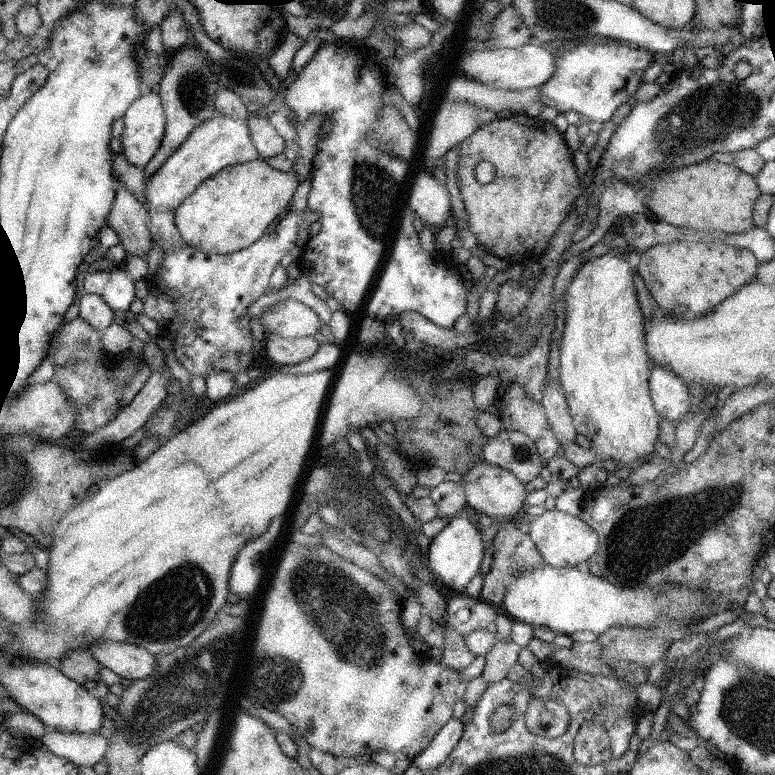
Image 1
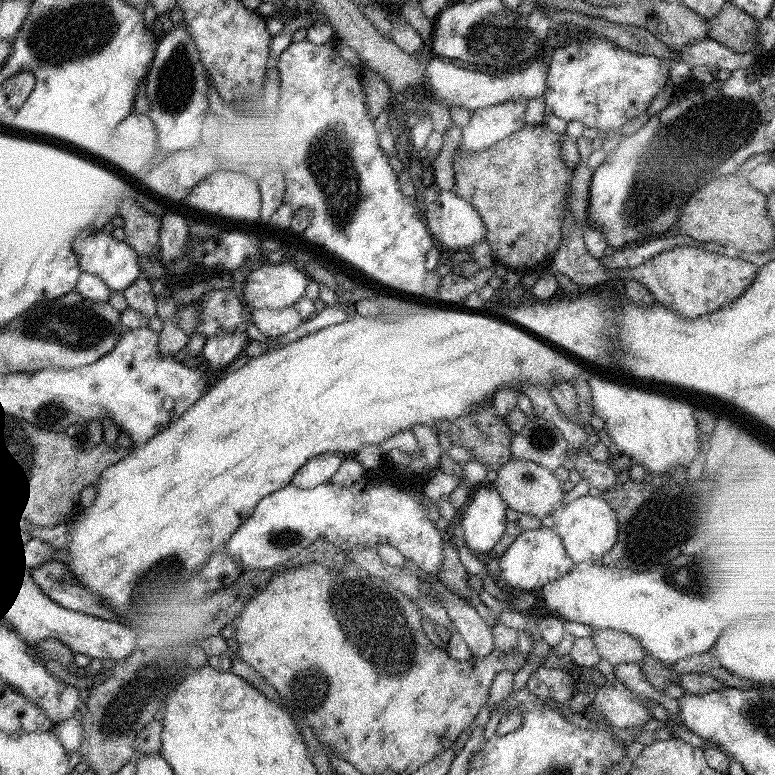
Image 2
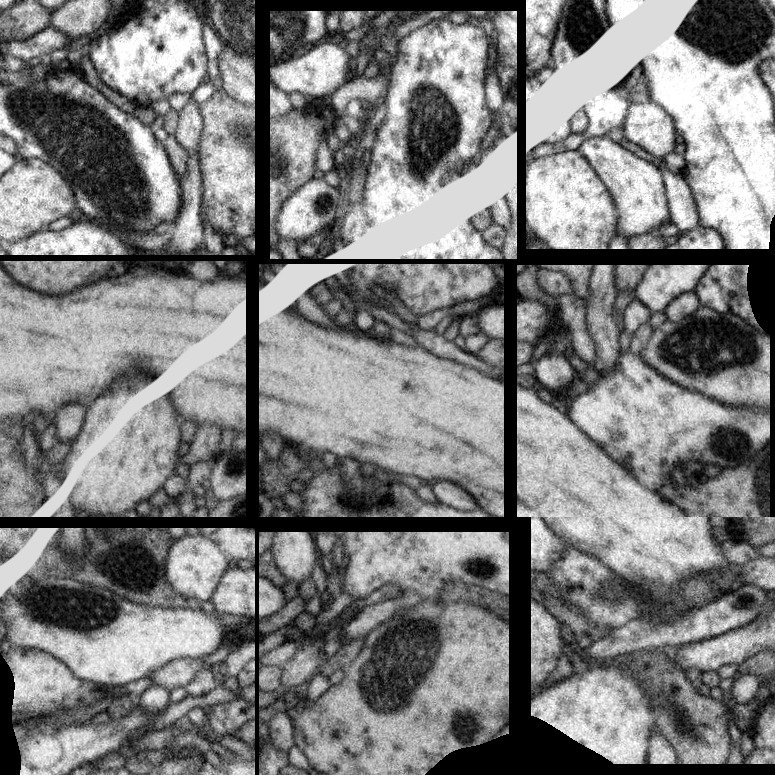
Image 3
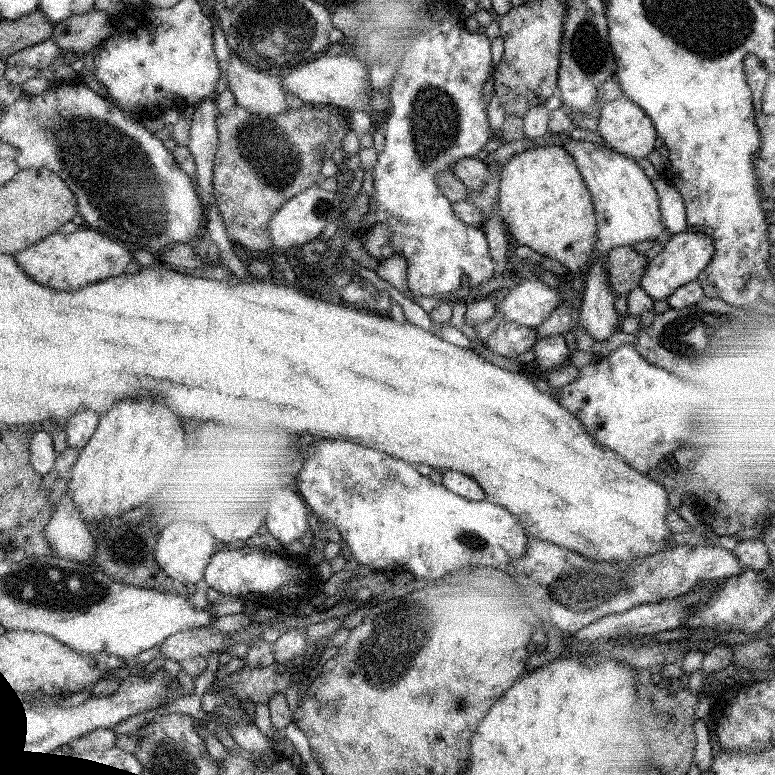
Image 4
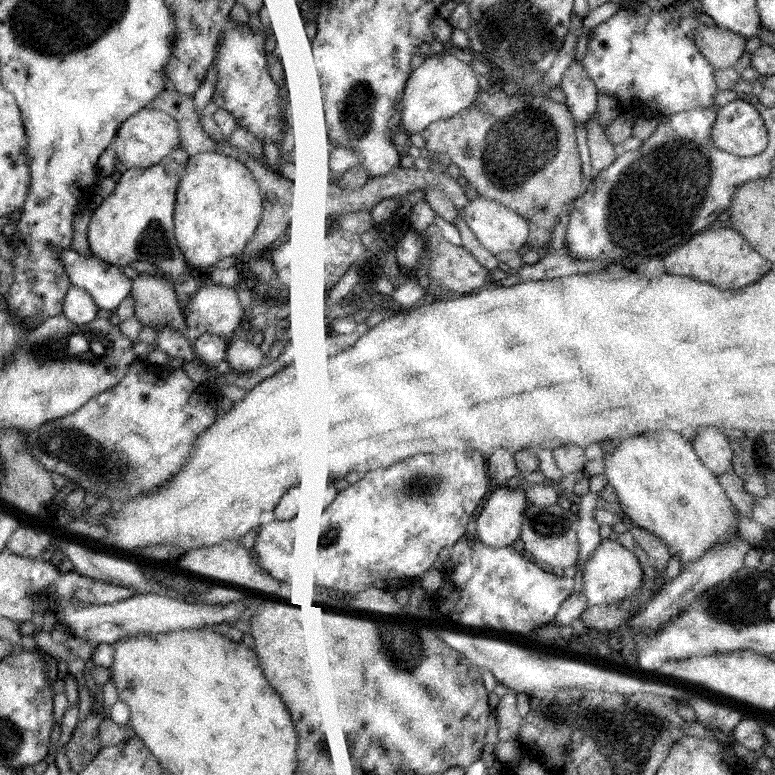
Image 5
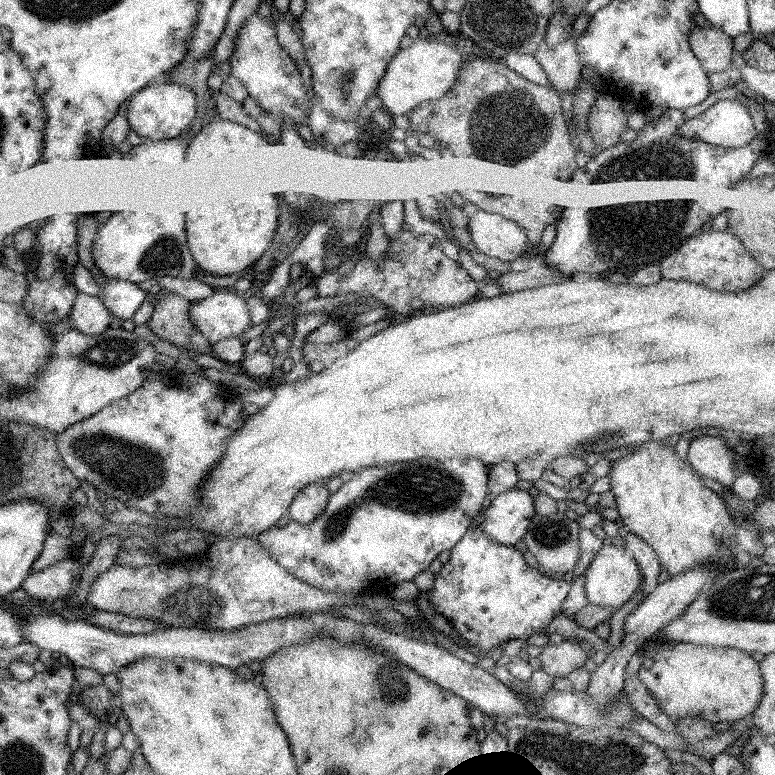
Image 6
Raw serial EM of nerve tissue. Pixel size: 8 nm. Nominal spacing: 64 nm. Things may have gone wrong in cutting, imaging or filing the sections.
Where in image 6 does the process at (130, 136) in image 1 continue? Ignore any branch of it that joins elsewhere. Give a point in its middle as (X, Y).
(163, 111)

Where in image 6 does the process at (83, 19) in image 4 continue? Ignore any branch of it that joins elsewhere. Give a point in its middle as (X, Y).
(714, 48)

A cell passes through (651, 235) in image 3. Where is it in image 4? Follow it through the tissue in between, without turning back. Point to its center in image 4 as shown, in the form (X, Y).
(624, 267)

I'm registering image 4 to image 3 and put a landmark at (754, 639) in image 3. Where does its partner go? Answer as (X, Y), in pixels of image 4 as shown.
(722, 630)

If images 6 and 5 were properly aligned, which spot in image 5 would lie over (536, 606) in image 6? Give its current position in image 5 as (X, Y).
(538, 609)

